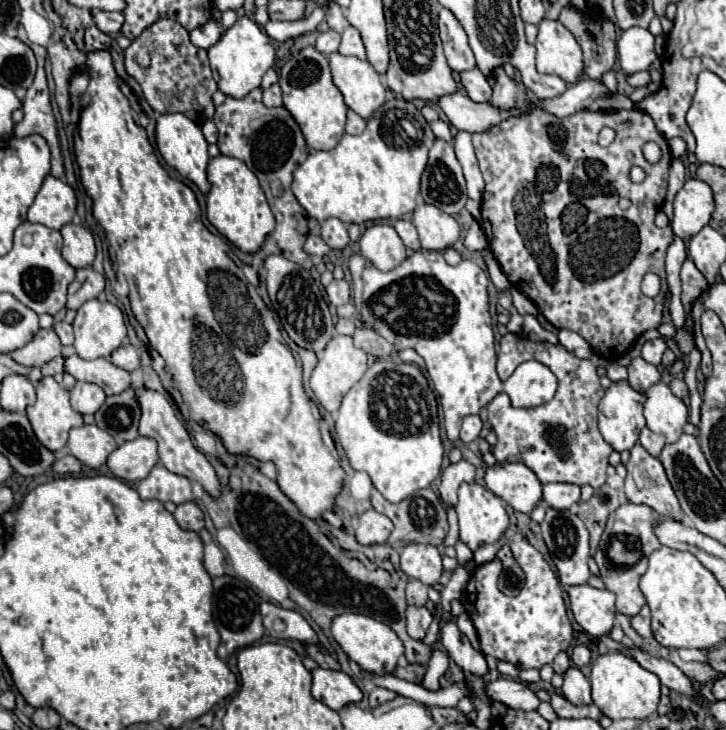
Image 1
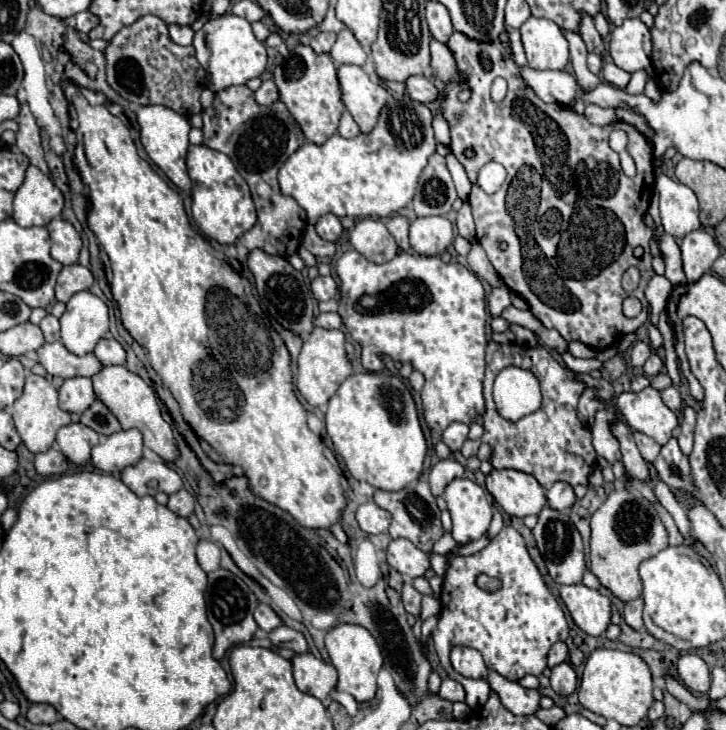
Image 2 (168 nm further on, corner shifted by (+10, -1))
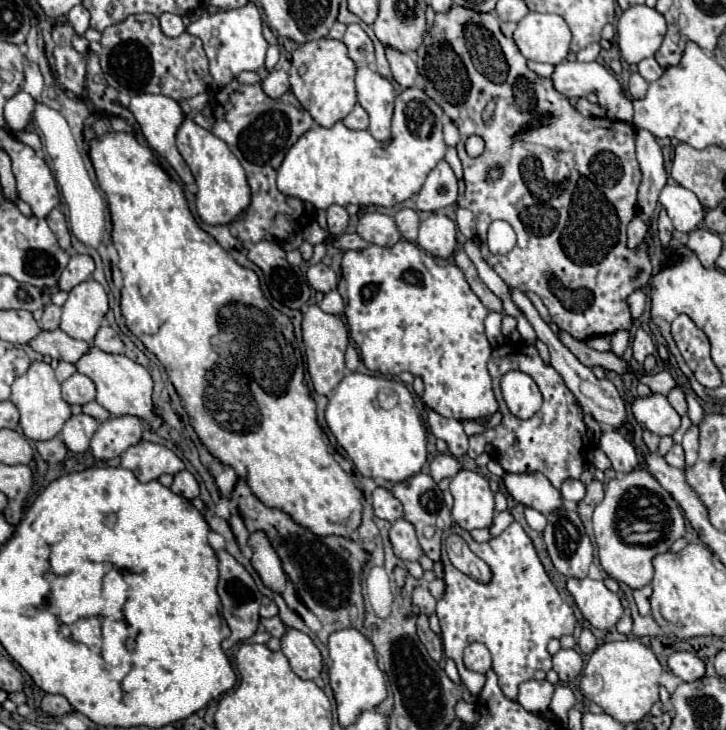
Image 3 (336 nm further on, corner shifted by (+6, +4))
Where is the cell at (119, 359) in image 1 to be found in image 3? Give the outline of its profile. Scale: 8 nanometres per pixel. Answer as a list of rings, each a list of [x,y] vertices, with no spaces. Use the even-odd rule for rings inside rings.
[[[103,325],[97,335],[95,335],[95,347],[107,351],[107,353],[123,353],[123,341],[121,337],[109,327],[109,325]]]

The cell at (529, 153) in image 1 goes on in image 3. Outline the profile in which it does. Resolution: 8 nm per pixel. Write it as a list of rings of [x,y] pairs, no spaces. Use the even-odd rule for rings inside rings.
[[[461,5],[437,13],[415,55],[425,93],[461,133],[457,153],[463,163],[465,191],[459,193],[457,205],[471,209],[477,217],[483,259],[509,287],[539,295],[561,331],[567,331],[579,341],[629,329],[631,313],[627,295],[645,287],[651,277],[647,243],[635,251],[625,245],[627,223],[637,215],[637,187],[641,183],[641,171],[635,159],[635,127],[607,117],[583,117],[563,93],[553,89],[551,79],[539,77],[527,67],[527,59],[519,53],[513,39],[501,33],[499,19],[493,13],[477,13]],[[489,99],[495,101],[495,119],[493,125],[483,125],[481,111]],[[471,135],[479,135],[485,141],[485,151],[479,157],[469,157],[465,151],[465,141]],[[495,167],[501,169],[501,177],[489,179],[487,173]],[[495,219],[507,221],[517,233],[517,245],[507,255],[491,255],[485,245],[487,227]]]

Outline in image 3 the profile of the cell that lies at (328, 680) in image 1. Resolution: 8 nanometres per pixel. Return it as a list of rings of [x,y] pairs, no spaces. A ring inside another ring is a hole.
[[[287,629],[281,637],[281,651],[287,657],[293,673],[301,679],[313,681],[321,675],[321,653],[309,639],[309,635],[297,629]]]

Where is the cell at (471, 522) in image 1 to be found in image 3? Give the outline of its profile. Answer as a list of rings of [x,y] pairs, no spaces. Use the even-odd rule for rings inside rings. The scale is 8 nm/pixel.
[[[461,469],[451,479],[449,491],[455,499],[451,513],[459,527],[473,531],[491,525],[495,503],[493,503],[493,491],[485,477],[481,477],[475,471]]]

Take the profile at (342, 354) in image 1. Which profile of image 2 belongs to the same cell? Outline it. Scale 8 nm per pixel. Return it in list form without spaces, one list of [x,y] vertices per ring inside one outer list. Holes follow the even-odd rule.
[[[315,328],[307,342],[303,344],[303,350],[299,354],[299,374],[297,374],[297,388],[303,394],[303,398],[311,406],[325,406],[329,398],[337,392],[337,386],[353,372],[353,366],[345,352],[345,334],[341,330],[323,330]]]

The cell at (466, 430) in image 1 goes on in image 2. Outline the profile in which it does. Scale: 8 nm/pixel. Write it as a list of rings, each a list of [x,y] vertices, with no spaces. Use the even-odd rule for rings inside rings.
[[[453,422],[445,428],[443,432],[443,442],[455,452],[463,446],[463,442],[467,440],[467,434],[469,434],[469,426],[463,424],[463,422]]]

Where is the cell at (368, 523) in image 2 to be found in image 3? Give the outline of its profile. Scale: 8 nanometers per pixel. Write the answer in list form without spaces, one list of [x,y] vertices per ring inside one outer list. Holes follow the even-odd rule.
[[[377,487],[373,491],[373,509],[377,517],[387,519],[387,521],[395,521],[403,517],[401,501],[397,501],[397,497],[393,497],[393,493],[385,487]]]

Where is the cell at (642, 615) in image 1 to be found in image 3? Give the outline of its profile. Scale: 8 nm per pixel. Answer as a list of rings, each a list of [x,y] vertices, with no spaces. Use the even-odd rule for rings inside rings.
[[[651,585],[641,587],[641,589],[637,589],[637,591],[633,593],[635,603],[637,603],[641,615],[649,615],[649,613],[651,613],[651,607],[649,607],[649,597],[651,597],[651,593],[653,593],[653,591],[651,591]]]

